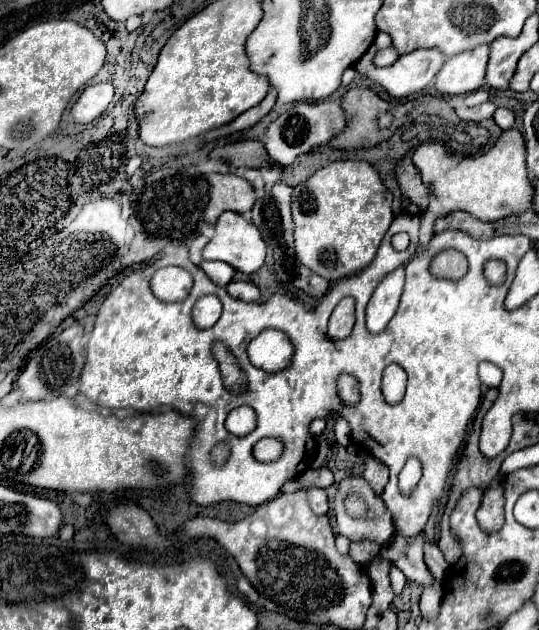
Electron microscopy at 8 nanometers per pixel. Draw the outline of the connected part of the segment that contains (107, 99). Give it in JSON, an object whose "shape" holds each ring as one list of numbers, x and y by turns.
{"shape":[[110,82,88,86,80,94,76,104,70,108,70,120,78,124,88,124,96,120,108,108,112,98,114,98,114,86]]}

